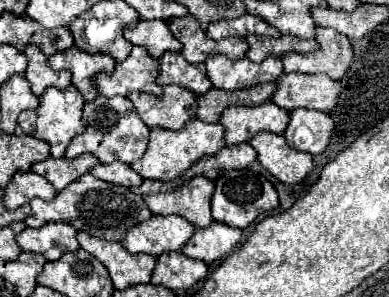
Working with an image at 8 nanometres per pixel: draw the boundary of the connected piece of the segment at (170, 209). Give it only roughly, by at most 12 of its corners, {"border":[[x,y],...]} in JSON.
{"border":[[193,176],[171,192],[145,194],[153,214],[177,214],[195,228],[213,222],[213,182]]}

